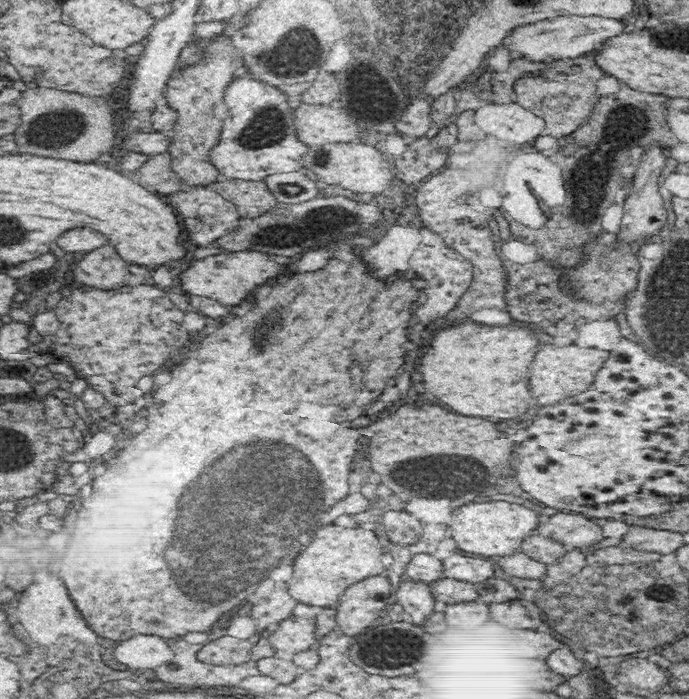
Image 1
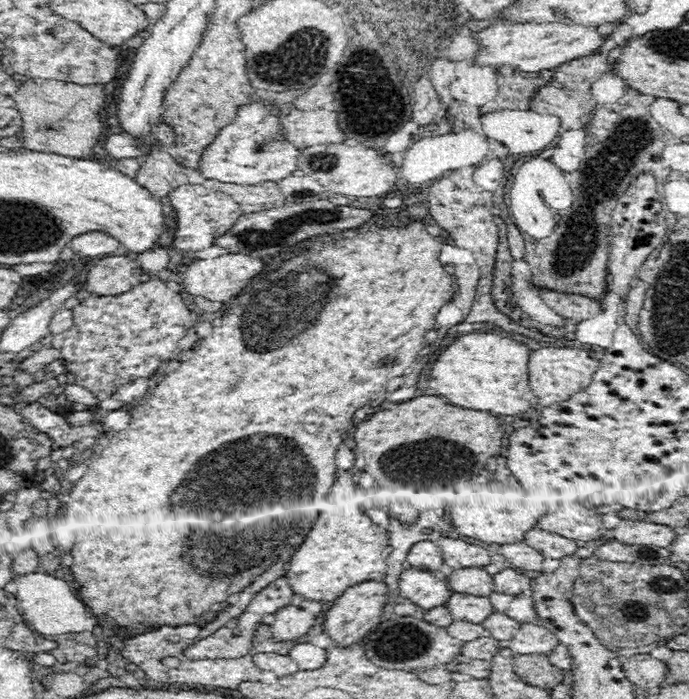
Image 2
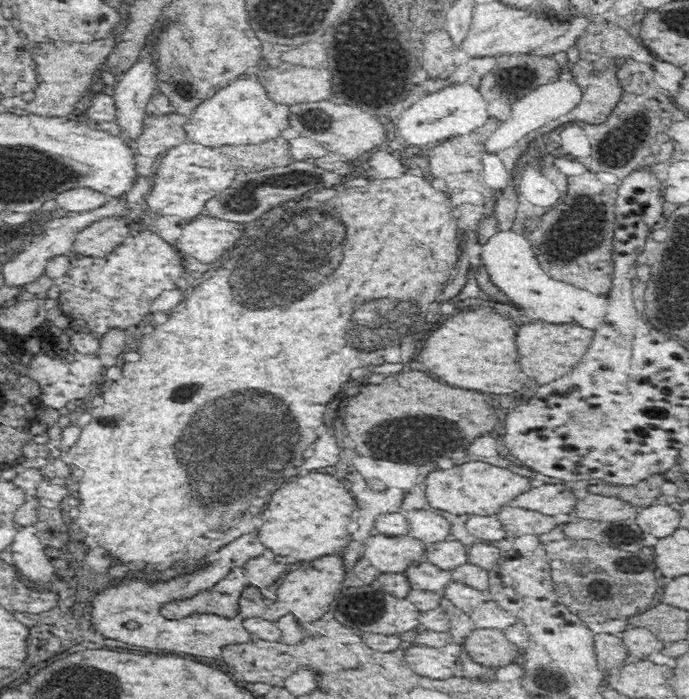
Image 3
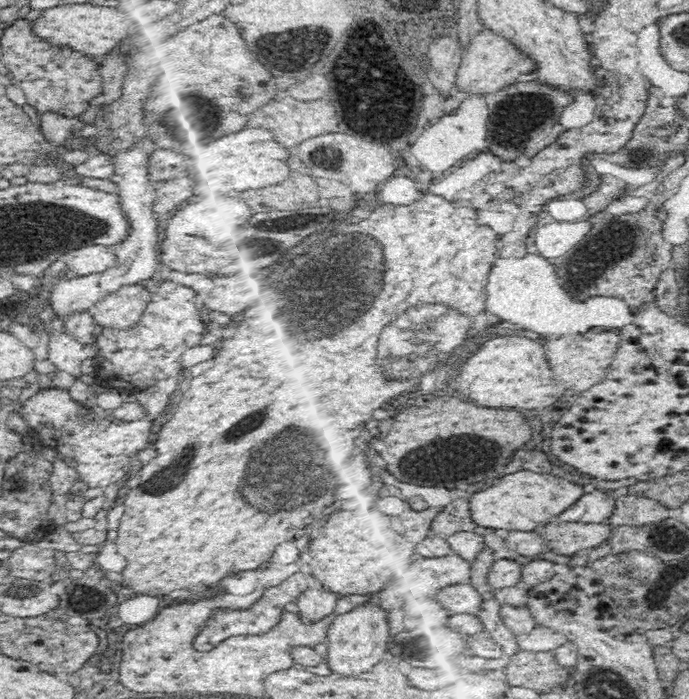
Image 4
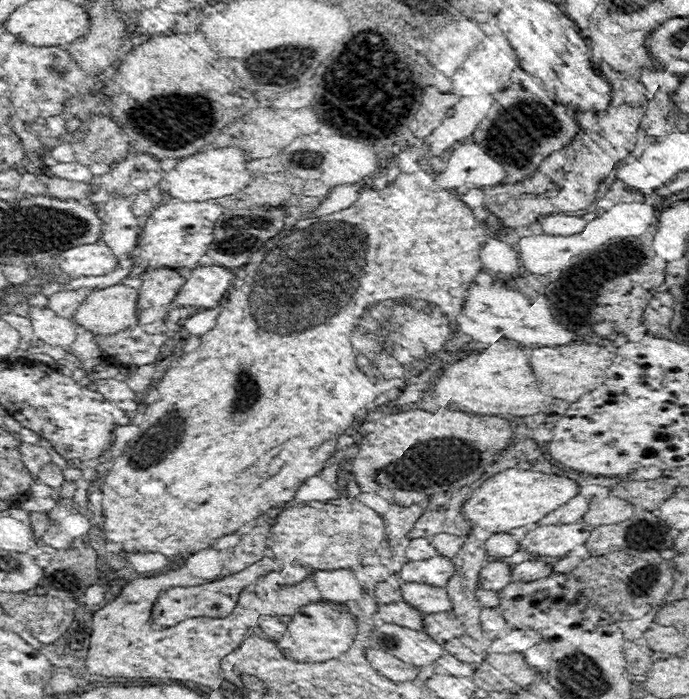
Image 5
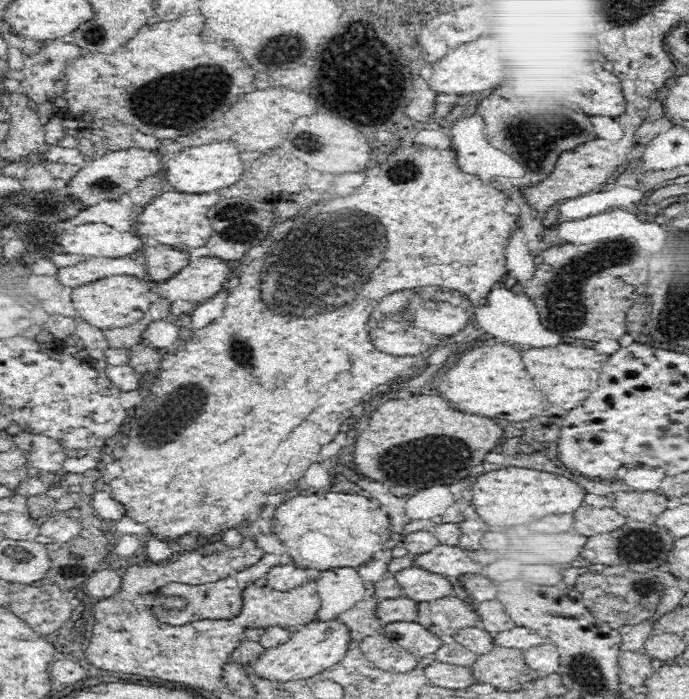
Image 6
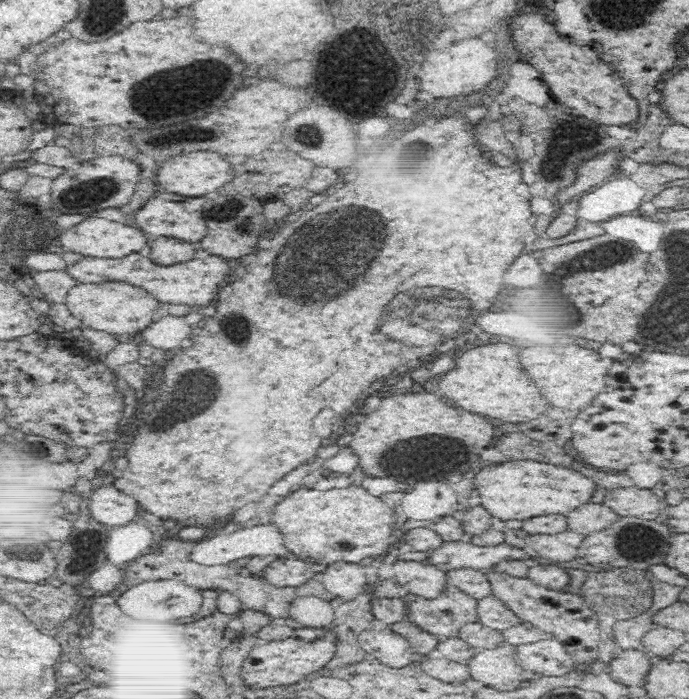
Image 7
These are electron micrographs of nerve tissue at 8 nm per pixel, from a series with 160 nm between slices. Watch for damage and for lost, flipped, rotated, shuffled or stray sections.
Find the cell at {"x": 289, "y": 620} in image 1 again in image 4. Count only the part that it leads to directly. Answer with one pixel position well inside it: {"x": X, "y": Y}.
{"x": 313, "y": 604}

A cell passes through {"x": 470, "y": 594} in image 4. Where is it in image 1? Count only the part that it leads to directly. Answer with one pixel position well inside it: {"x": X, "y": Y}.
{"x": 467, "y": 617}

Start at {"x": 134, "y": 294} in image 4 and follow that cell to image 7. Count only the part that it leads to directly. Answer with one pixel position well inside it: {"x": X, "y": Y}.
{"x": 124, "y": 311}

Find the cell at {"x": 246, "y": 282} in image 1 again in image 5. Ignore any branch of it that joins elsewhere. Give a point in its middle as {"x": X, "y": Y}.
{"x": 206, "y": 287}

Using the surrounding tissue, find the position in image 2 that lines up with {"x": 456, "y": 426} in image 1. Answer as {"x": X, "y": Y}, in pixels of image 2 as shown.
{"x": 456, "y": 420}

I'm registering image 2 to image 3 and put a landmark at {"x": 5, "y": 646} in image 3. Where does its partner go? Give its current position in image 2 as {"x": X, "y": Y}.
{"x": 26, "y": 683}

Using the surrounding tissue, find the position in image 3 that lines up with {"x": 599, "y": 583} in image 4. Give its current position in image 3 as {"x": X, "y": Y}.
{"x": 551, "y": 567}

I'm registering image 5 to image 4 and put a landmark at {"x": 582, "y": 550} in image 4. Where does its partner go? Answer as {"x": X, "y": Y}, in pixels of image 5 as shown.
{"x": 561, "y": 552}

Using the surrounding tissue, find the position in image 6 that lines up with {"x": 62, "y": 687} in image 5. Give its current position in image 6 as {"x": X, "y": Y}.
{"x": 65, "y": 678}

